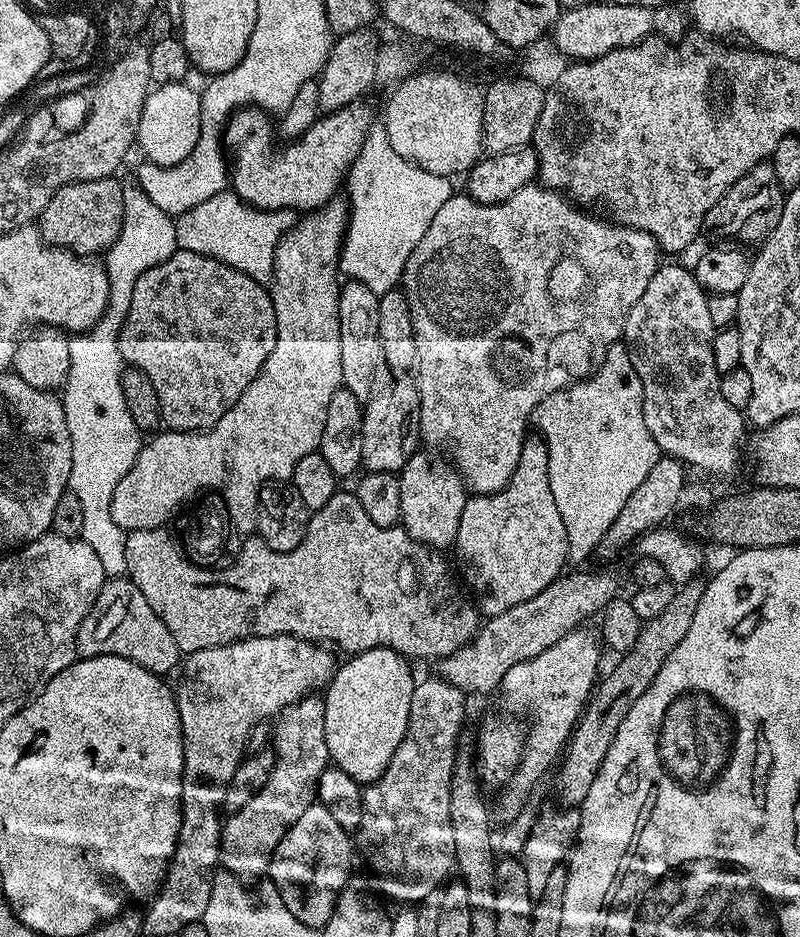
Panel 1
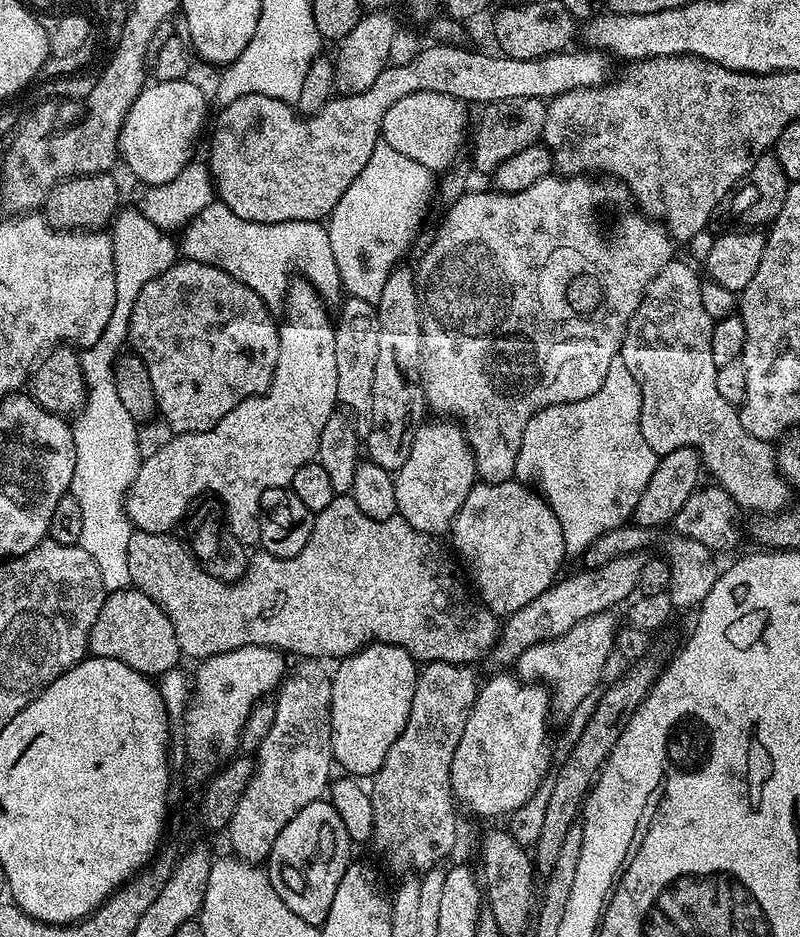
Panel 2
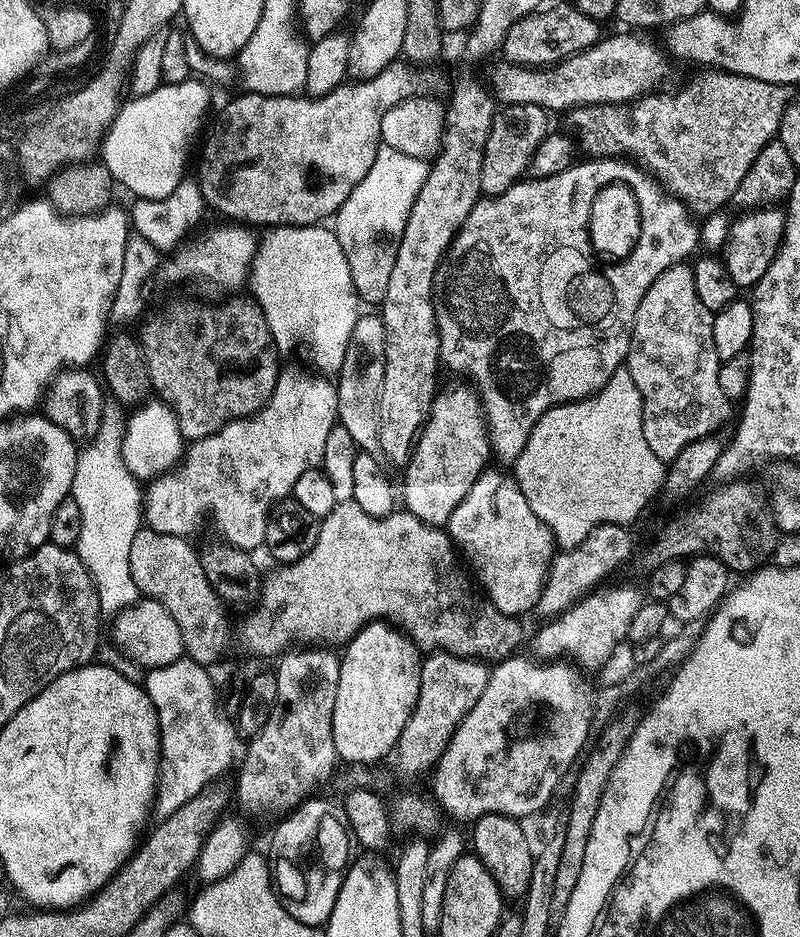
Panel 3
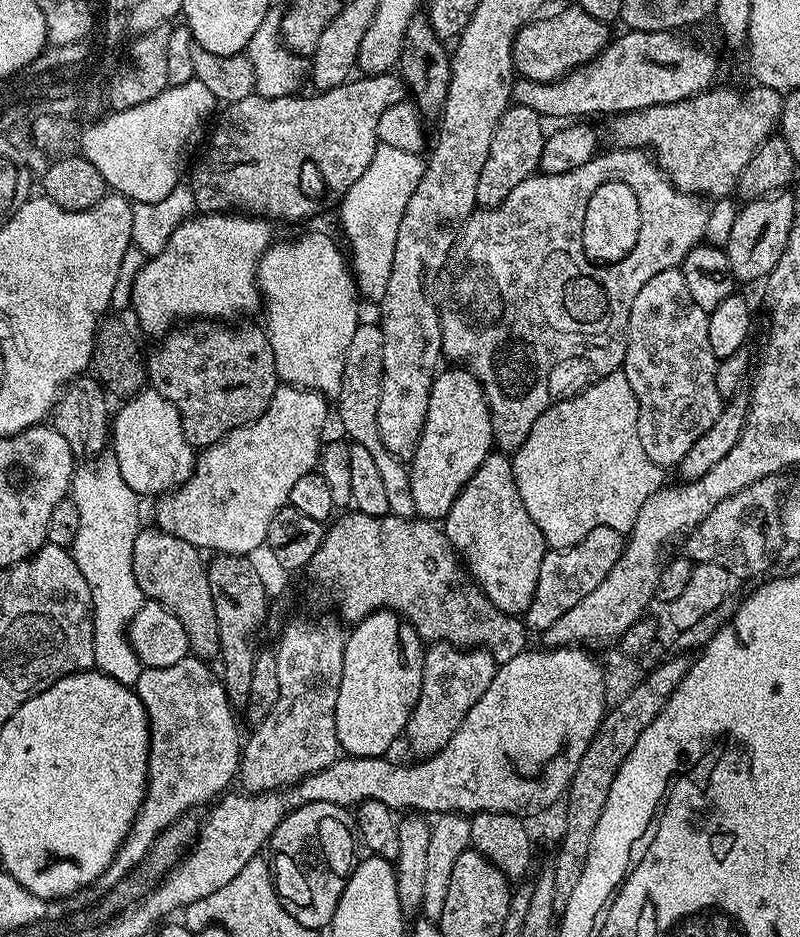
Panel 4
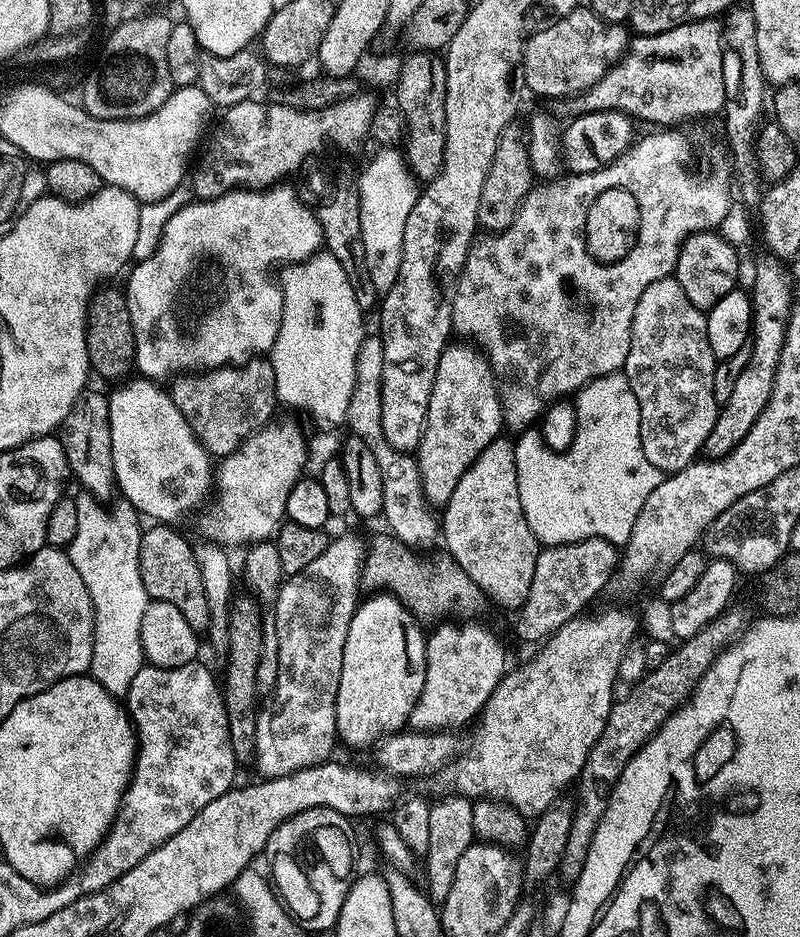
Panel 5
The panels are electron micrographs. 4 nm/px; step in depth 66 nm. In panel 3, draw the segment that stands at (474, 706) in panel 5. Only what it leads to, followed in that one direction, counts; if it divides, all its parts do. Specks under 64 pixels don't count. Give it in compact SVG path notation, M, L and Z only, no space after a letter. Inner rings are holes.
M434 652L423 657L418 702L393 748L392 762L398 775L418 778L433 771L462 718L466 718L474 702L482 698L489 671L487 663L467 660L464 656L452 656L449 652Z

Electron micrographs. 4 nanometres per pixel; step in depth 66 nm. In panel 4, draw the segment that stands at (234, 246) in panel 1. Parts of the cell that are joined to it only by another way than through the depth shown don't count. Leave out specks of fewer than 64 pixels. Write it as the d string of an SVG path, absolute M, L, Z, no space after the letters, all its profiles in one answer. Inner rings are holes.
M308 232L297 240L288 240L285 244L276 242L268 247L256 268L256 279L263 307L268 307L266 335L274 350L277 377L285 384L335 397L346 366L346 349L350 347L350 338L354 338L356 325L362 320L356 309L356 281L345 253L344 256L340 253L339 246L326 233Z

